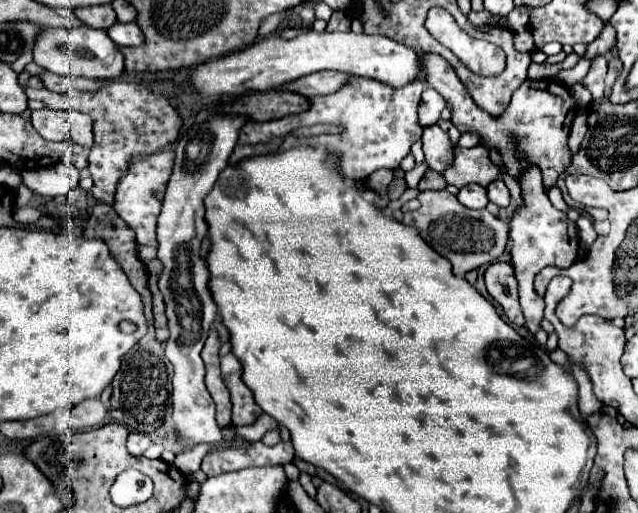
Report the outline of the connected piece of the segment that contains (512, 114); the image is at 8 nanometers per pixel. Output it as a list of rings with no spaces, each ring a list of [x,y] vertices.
[[[422,54],[422,56],[426,68],[426,82],[444,96],[446,106],[452,112],[452,124],[460,132],[478,134],[488,148],[498,150],[506,172],[516,180],[526,172],[528,166],[538,166],[542,170],[544,192],[548,192],[556,184],[558,176],[572,164],[568,136],[578,104],[572,98],[570,90],[552,78],[548,80],[526,78],[522,86],[512,94],[508,108],[500,116],[490,116],[488,112],[476,106],[466,86],[460,82],[456,70],[442,56],[436,54]]]

